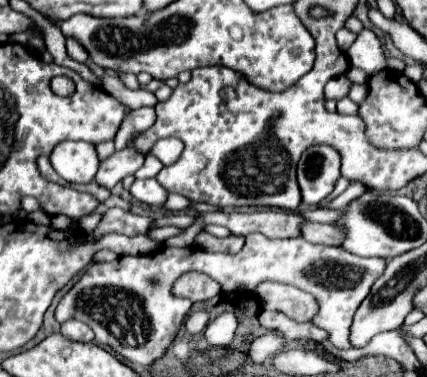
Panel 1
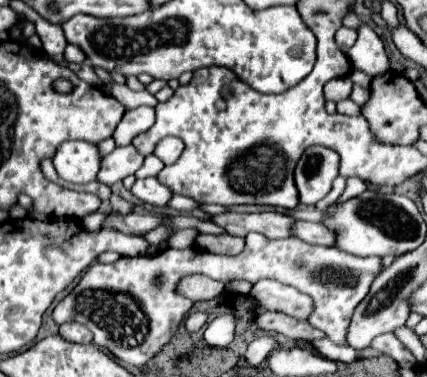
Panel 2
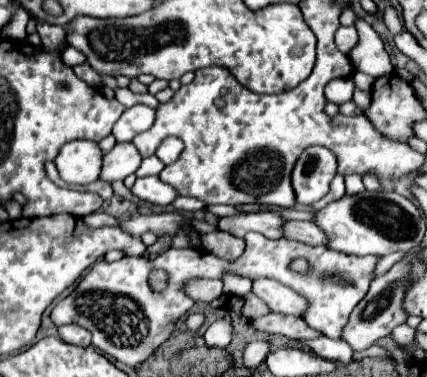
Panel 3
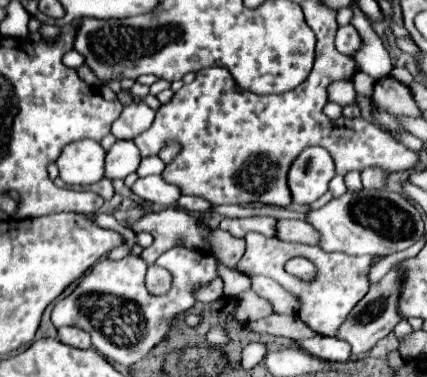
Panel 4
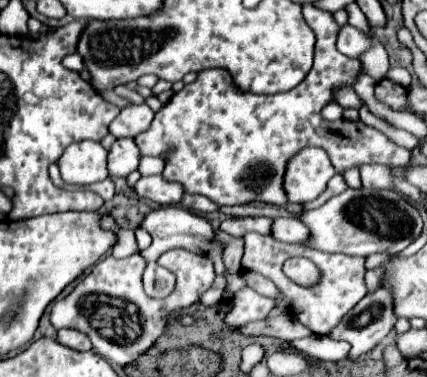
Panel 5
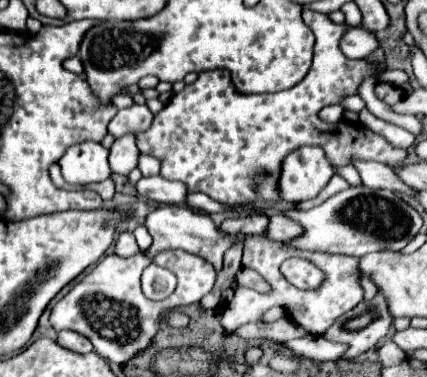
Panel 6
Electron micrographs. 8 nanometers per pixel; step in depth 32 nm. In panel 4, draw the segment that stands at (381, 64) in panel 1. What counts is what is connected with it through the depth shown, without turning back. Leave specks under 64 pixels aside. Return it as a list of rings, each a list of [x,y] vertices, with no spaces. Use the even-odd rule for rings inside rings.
[[[352,6],[352,10],[354,10],[352,26],[358,30],[358,34],[362,38],[362,46],[354,52],[352,58],[360,72],[366,72],[374,80],[380,80],[380,78],[388,76],[392,70],[390,56],[388,56],[382,40],[378,38],[378,34],[372,30],[366,16],[360,12],[360,8]]]

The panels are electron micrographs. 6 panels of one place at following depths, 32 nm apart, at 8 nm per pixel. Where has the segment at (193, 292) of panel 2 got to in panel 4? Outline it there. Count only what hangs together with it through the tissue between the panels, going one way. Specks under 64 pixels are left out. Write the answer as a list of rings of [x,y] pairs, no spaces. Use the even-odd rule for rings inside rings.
[[[222,280],[208,282],[206,286],[202,286],[198,290],[198,300],[202,300],[202,302],[214,302],[214,300],[218,300],[220,294],[222,294],[222,286],[224,286]]]

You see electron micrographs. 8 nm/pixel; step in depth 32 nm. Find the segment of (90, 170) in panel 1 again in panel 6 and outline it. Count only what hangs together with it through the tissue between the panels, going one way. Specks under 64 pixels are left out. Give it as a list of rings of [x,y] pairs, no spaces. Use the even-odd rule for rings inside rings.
[[[80,142],[70,146],[58,164],[64,180],[78,186],[102,182],[110,176],[108,150],[98,142]]]

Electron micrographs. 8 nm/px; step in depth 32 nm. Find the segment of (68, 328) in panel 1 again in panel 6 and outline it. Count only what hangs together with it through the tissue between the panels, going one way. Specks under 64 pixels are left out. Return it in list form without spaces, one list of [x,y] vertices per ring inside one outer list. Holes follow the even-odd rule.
[[[60,330],[56,342],[64,348],[70,348],[72,352],[78,352],[78,354],[88,354],[94,350],[92,342],[86,336],[80,336],[78,332],[72,332],[72,330]]]

